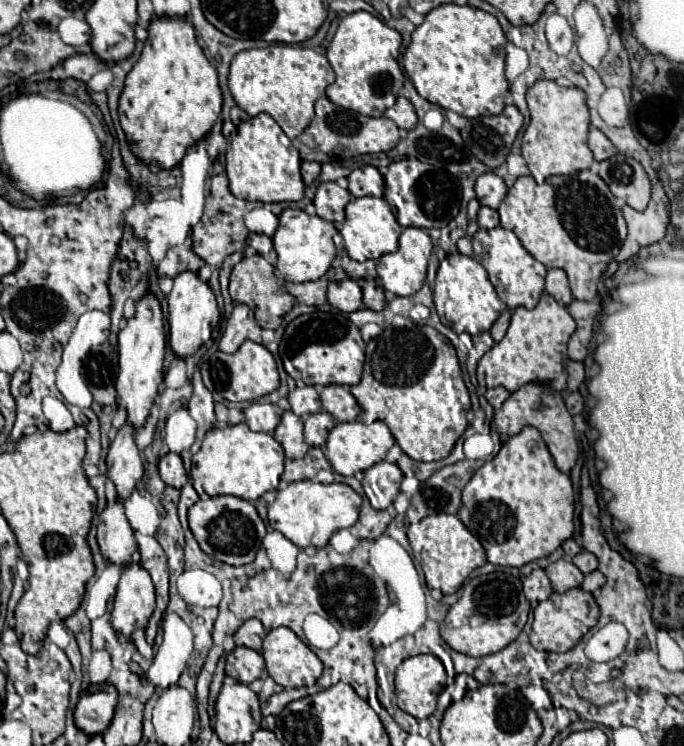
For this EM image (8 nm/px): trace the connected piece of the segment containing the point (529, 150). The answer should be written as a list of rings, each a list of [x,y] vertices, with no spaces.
[[[537,81],[527,91],[527,105],[531,111],[531,123],[523,133],[523,157],[537,183],[545,183],[551,175],[573,175],[589,169],[593,163],[593,153],[587,147],[589,133],[589,109],[585,105],[585,93],[577,87],[561,87],[555,81]]]

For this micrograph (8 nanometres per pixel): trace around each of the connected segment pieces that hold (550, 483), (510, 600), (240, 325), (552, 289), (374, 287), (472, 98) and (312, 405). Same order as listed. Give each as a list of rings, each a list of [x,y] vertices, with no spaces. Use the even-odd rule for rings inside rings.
[[[523,427],[521,433],[509,437],[499,453],[475,471],[471,481],[463,487],[463,503],[459,507],[459,519],[485,547],[487,561],[493,565],[523,567],[535,559],[551,555],[563,541],[573,535],[575,495],[569,475],[555,467],[555,461],[535,427]]]
[[[489,573],[467,579],[461,591],[459,601],[441,623],[441,637],[451,649],[469,657],[483,657],[505,649],[517,639],[529,615],[529,601],[523,595],[521,579],[507,573]]]
[[[237,303],[231,317],[227,319],[225,333],[223,333],[221,341],[219,341],[219,349],[223,353],[233,353],[247,339],[251,339],[255,343],[261,343],[261,327],[255,323],[253,309],[247,307],[247,305]]]
[[[549,269],[545,277],[545,291],[551,293],[561,305],[569,305],[573,301],[573,295],[569,291],[567,273],[563,269]]]
[[[367,279],[367,281],[363,281],[361,289],[363,289],[363,303],[367,309],[381,311],[385,307],[385,291],[377,281]]]
[[[445,3],[429,11],[425,15],[425,21],[415,27],[411,35],[411,45],[403,55],[403,69],[413,81],[417,93],[433,105],[455,111],[463,117],[499,115],[505,107],[505,95],[509,91],[505,77],[505,45],[505,33],[491,13],[475,9],[471,5],[461,7],[455,3]]]
[[[299,385],[295,391],[291,391],[289,393],[289,403],[291,403],[291,411],[299,417],[317,413],[321,409],[319,393],[311,385]]]

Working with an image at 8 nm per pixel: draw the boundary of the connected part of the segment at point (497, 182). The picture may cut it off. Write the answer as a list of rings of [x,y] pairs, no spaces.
[[[489,171],[489,173],[483,173],[477,179],[475,193],[477,193],[477,199],[479,199],[481,205],[497,209],[501,205],[503,197],[507,195],[507,187],[505,187],[505,181],[499,175]]]

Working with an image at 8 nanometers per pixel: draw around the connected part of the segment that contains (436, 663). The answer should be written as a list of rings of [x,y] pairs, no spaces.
[[[435,655],[407,657],[395,671],[399,707],[417,719],[429,717],[445,687],[445,677],[445,667]]]

